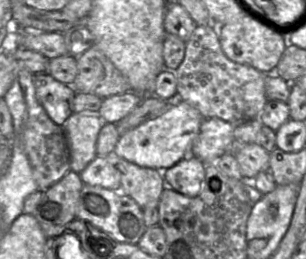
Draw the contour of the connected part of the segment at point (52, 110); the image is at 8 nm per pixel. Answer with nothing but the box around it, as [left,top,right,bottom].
[33,73,75,126]

